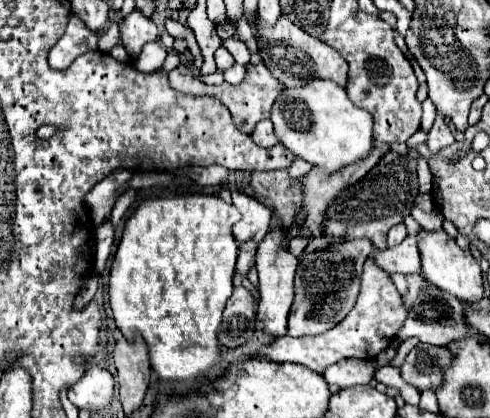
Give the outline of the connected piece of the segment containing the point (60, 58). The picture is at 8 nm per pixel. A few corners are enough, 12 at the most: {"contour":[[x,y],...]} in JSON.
{"contour":[[70,17],[50,49],[50,67],[66,69],[78,55],[96,51],[98,35]]}

